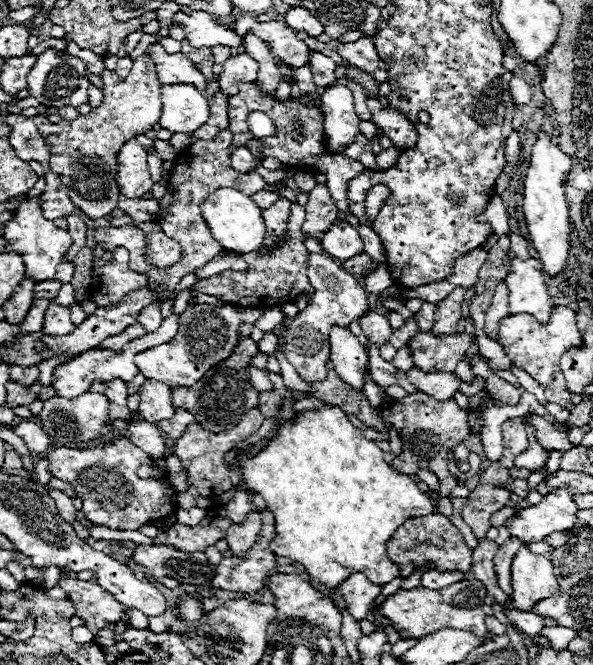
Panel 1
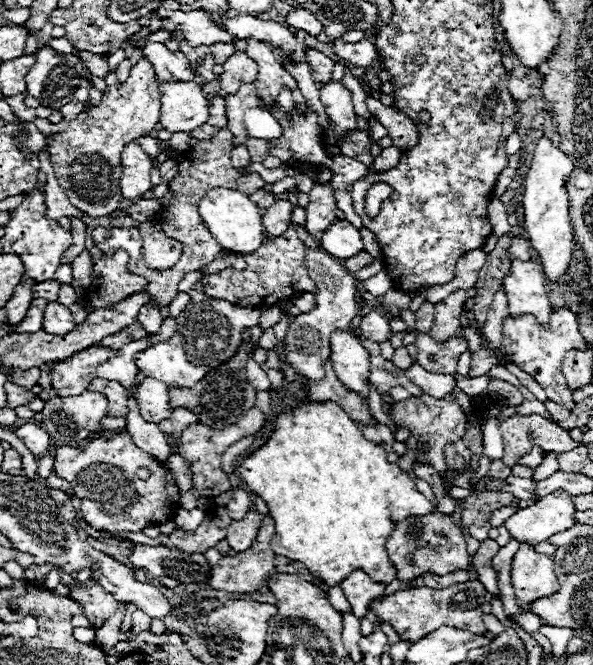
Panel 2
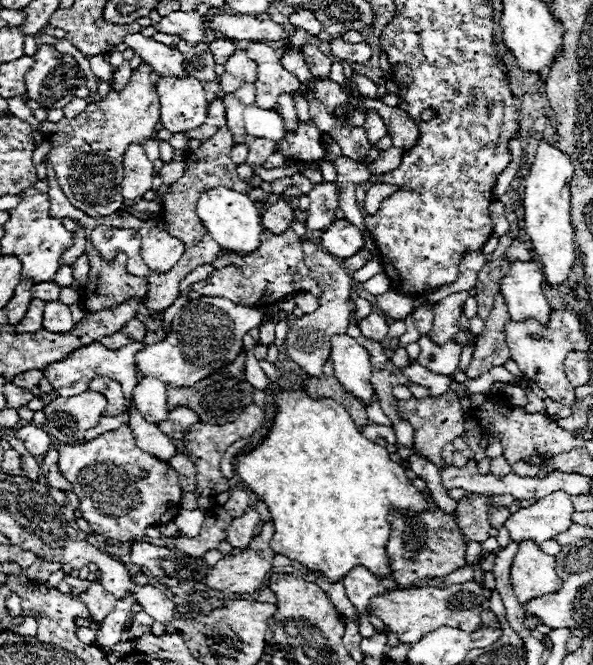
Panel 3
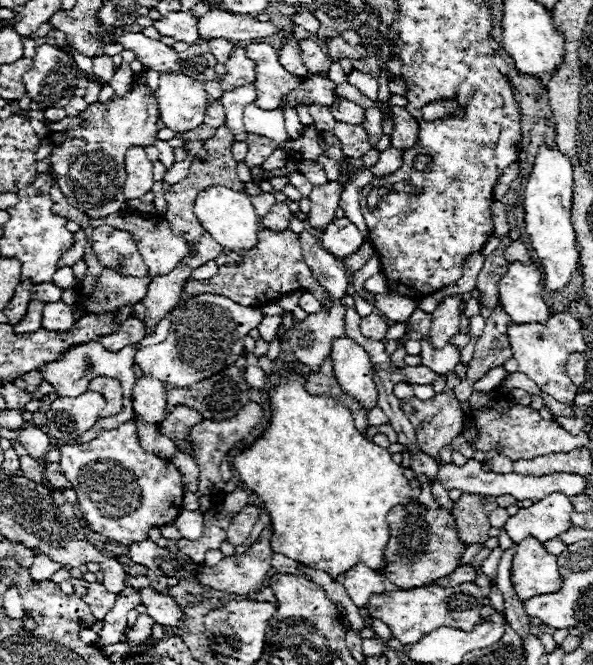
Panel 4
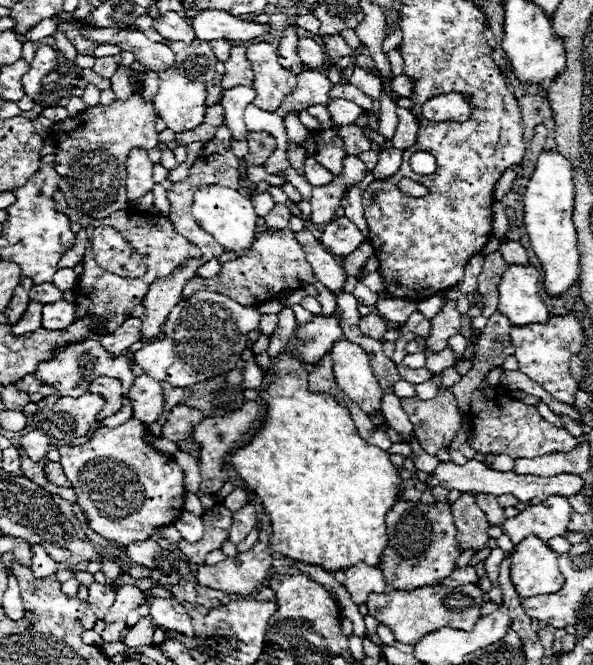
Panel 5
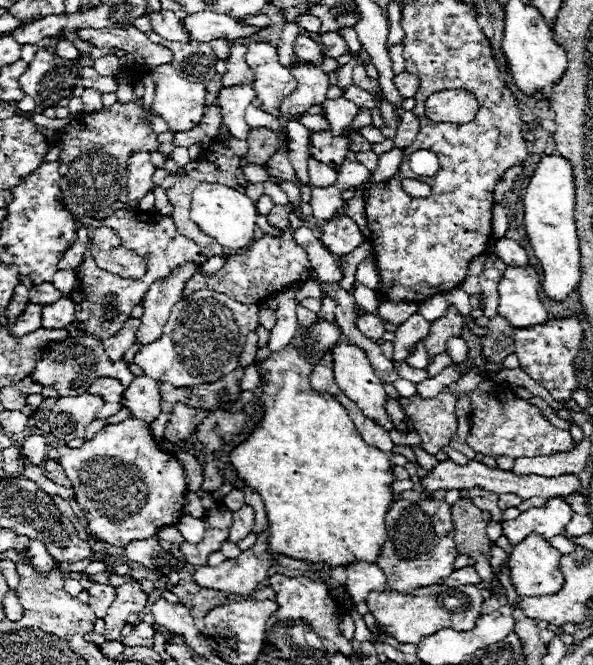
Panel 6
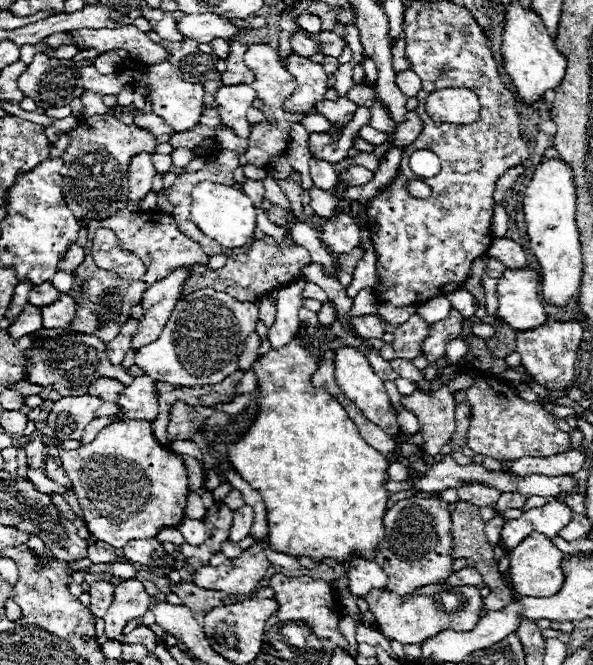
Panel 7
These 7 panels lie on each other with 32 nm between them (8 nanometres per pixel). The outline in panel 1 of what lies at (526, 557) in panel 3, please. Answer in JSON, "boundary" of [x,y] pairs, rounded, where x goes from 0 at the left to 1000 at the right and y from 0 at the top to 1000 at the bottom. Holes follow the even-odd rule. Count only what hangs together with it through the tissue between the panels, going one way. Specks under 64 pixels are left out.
{"boundary":[[[884,818],[863,842],[863,899],[874,917],[897,917],[897,911],[941,890],[941,875],[927,839],[894,830]]]}

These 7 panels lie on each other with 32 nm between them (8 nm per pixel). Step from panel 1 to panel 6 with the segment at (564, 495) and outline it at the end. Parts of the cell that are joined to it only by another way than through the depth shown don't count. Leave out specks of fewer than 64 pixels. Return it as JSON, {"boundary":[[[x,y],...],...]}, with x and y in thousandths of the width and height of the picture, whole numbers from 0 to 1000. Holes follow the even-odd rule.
{"boundary":[[[927,749],[917,761],[894,764],[867,782],[847,788],[847,803],[863,821],[877,818],[890,803],[907,800],[921,812],[941,806],[965,779],[965,764],[948,749]]]}

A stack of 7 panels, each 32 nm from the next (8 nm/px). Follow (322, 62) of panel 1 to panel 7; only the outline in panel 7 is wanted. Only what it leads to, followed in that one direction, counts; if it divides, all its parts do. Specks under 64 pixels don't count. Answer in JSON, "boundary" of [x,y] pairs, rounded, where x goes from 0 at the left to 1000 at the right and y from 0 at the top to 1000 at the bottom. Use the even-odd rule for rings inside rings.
{"boundary":[[[499,45],[499,48],[492,51],[489,66],[492,66],[492,75],[503,78],[503,81],[509,81],[509,84],[533,84],[533,81],[540,78],[536,66],[526,63],[526,60],[513,51],[513,45]]]}

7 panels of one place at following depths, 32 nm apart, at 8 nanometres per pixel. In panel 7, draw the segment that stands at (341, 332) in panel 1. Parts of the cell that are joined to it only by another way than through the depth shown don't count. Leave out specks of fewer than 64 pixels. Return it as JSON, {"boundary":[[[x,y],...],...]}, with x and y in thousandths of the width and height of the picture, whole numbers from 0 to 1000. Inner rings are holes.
{"boundary":[[[577,520],[577,523],[567,523],[567,541],[563,541],[563,556],[567,556],[567,577],[577,583],[580,595],[587,602],[594,602],[600,608],[600,614],[607,614],[607,620],[634,641],[641,641],[654,656],[664,656],[671,653],[671,635],[668,635],[668,626],[664,620],[658,617],[658,598],[654,592],[648,589],[648,577],[644,571],[631,562],[621,538],[614,532],[607,532],[600,523],[590,523],[590,520]]]}

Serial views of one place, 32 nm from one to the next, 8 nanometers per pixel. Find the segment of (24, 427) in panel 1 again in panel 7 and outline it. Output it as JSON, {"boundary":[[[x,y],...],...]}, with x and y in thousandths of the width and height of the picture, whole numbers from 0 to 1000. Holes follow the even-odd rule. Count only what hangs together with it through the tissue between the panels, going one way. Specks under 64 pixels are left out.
{"boundary":[[[67,659],[44,665],[44,686],[47,686],[47,701],[51,704],[74,704],[78,692],[78,677]]]}

